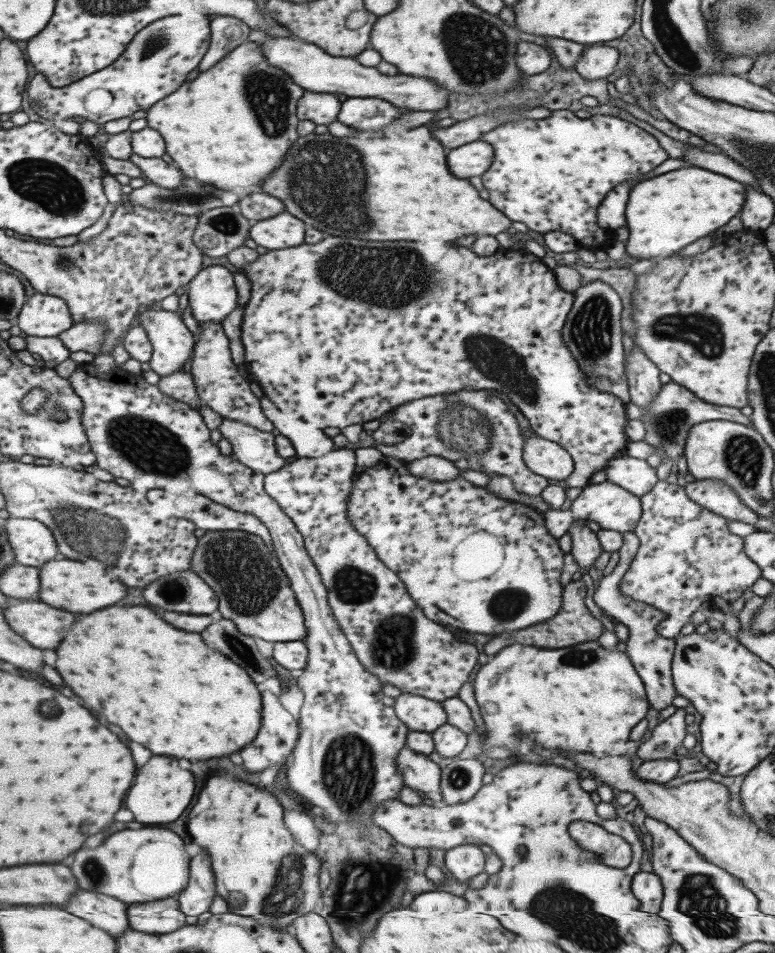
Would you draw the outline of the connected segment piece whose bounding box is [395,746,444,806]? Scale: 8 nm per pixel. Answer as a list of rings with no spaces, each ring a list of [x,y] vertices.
[[[407,746],[399,750],[397,769],[401,771],[401,780],[405,787],[424,793],[424,797],[432,800],[433,806],[444,804],[439,791],[440,768],[435,762],[428,760],[426,755],[415,754]]]

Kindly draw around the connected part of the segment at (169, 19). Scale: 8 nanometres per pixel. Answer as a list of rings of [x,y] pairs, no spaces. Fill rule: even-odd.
[[[175,15],[165,16],[147,24],[139,32],[132,36],[131,42],[126,44],[123,53],[111,61],[105,68],[101,68],[82,79],[73,80],[67,86],[55,88],[46,84],[46,78],[37,72],[27,84],[27,98],[31,110],[48,123],[59,122],[71,118],[86,118],[101,126],[109,120],[127,118],[137,110],[147,110],[158,100],[171,94],[179,88],[185,80],[188,80],[194,68],[199,64],[201,57],[206,53],[209,46],[210,21],[208,15]]]

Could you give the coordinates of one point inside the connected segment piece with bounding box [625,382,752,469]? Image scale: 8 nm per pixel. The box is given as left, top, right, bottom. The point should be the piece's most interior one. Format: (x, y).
(666, 421)

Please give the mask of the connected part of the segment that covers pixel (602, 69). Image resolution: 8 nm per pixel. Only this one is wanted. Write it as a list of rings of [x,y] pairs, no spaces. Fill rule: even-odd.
[[[593,43],[587,45],[579,53],[574,70],[584,79],[606,78],[608,74],[613,72],[617,56],[615,48],[601,45],[601,43]]]

